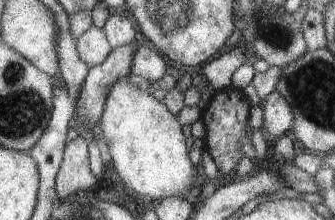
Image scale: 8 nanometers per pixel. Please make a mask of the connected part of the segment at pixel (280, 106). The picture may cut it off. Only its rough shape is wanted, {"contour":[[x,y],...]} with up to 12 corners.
{"contour":[[273,89],[263,98],[264,136],[280,137],[291,128],[293,112]]}

